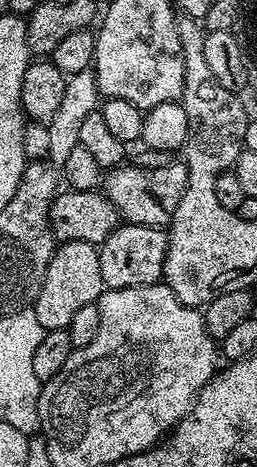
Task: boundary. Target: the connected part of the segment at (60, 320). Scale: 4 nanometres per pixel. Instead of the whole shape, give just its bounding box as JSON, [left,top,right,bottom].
[32,241,103,332]

